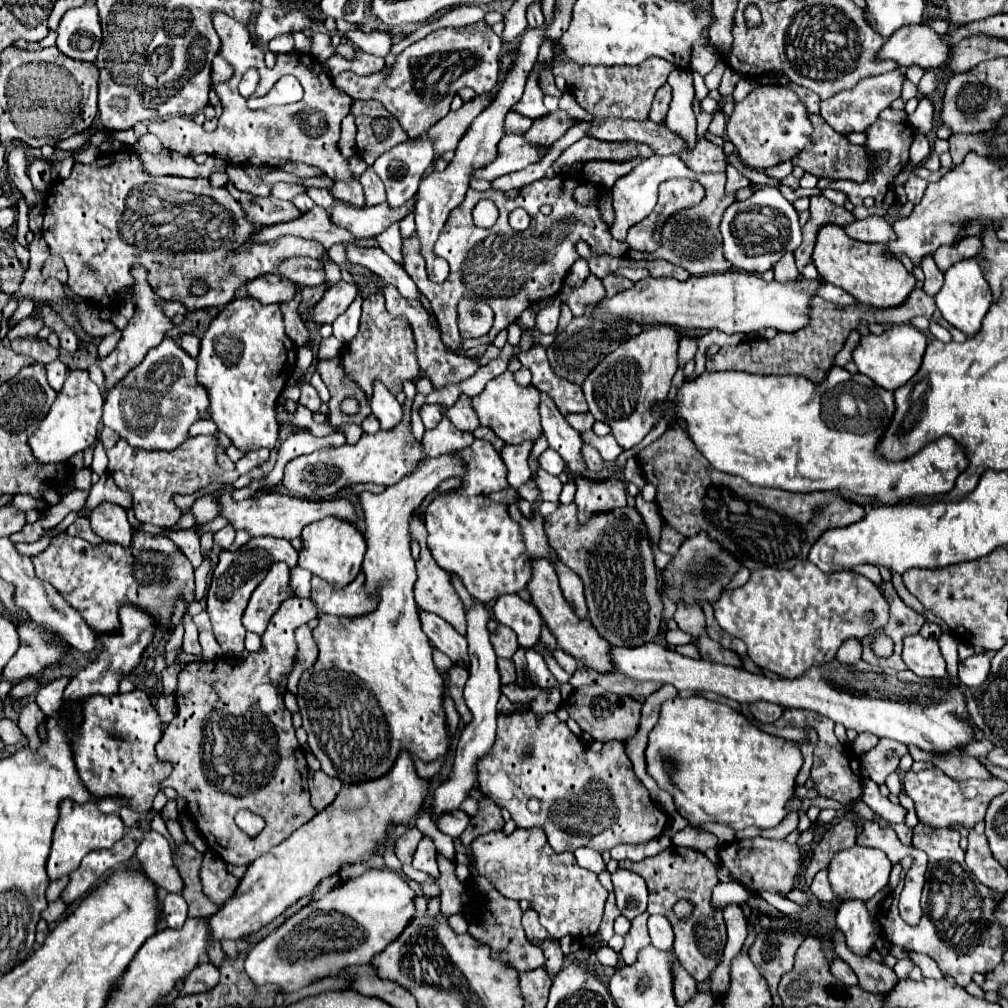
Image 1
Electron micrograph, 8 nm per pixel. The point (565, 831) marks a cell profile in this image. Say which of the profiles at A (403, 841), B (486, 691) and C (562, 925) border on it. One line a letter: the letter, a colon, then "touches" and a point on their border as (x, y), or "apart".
A: apart
B: touches (489, 750)
C: touches (546, 838)

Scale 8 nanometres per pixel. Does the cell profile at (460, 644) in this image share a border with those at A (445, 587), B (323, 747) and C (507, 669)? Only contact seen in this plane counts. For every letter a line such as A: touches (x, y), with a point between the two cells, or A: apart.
A: touches (444, 619)
B: touches (423, 630)
C: apart

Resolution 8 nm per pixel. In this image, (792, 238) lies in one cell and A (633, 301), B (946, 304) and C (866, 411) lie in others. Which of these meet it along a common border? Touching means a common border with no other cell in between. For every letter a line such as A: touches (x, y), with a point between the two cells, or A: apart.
A: touches (746, 271)
B: apart
C: apart

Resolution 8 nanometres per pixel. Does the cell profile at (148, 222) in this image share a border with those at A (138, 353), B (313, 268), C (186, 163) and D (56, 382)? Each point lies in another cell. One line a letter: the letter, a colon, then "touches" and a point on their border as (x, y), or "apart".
A: touches (146, 280)
B: touches (297, 256)
C: touches (143, 166)
D: apart

